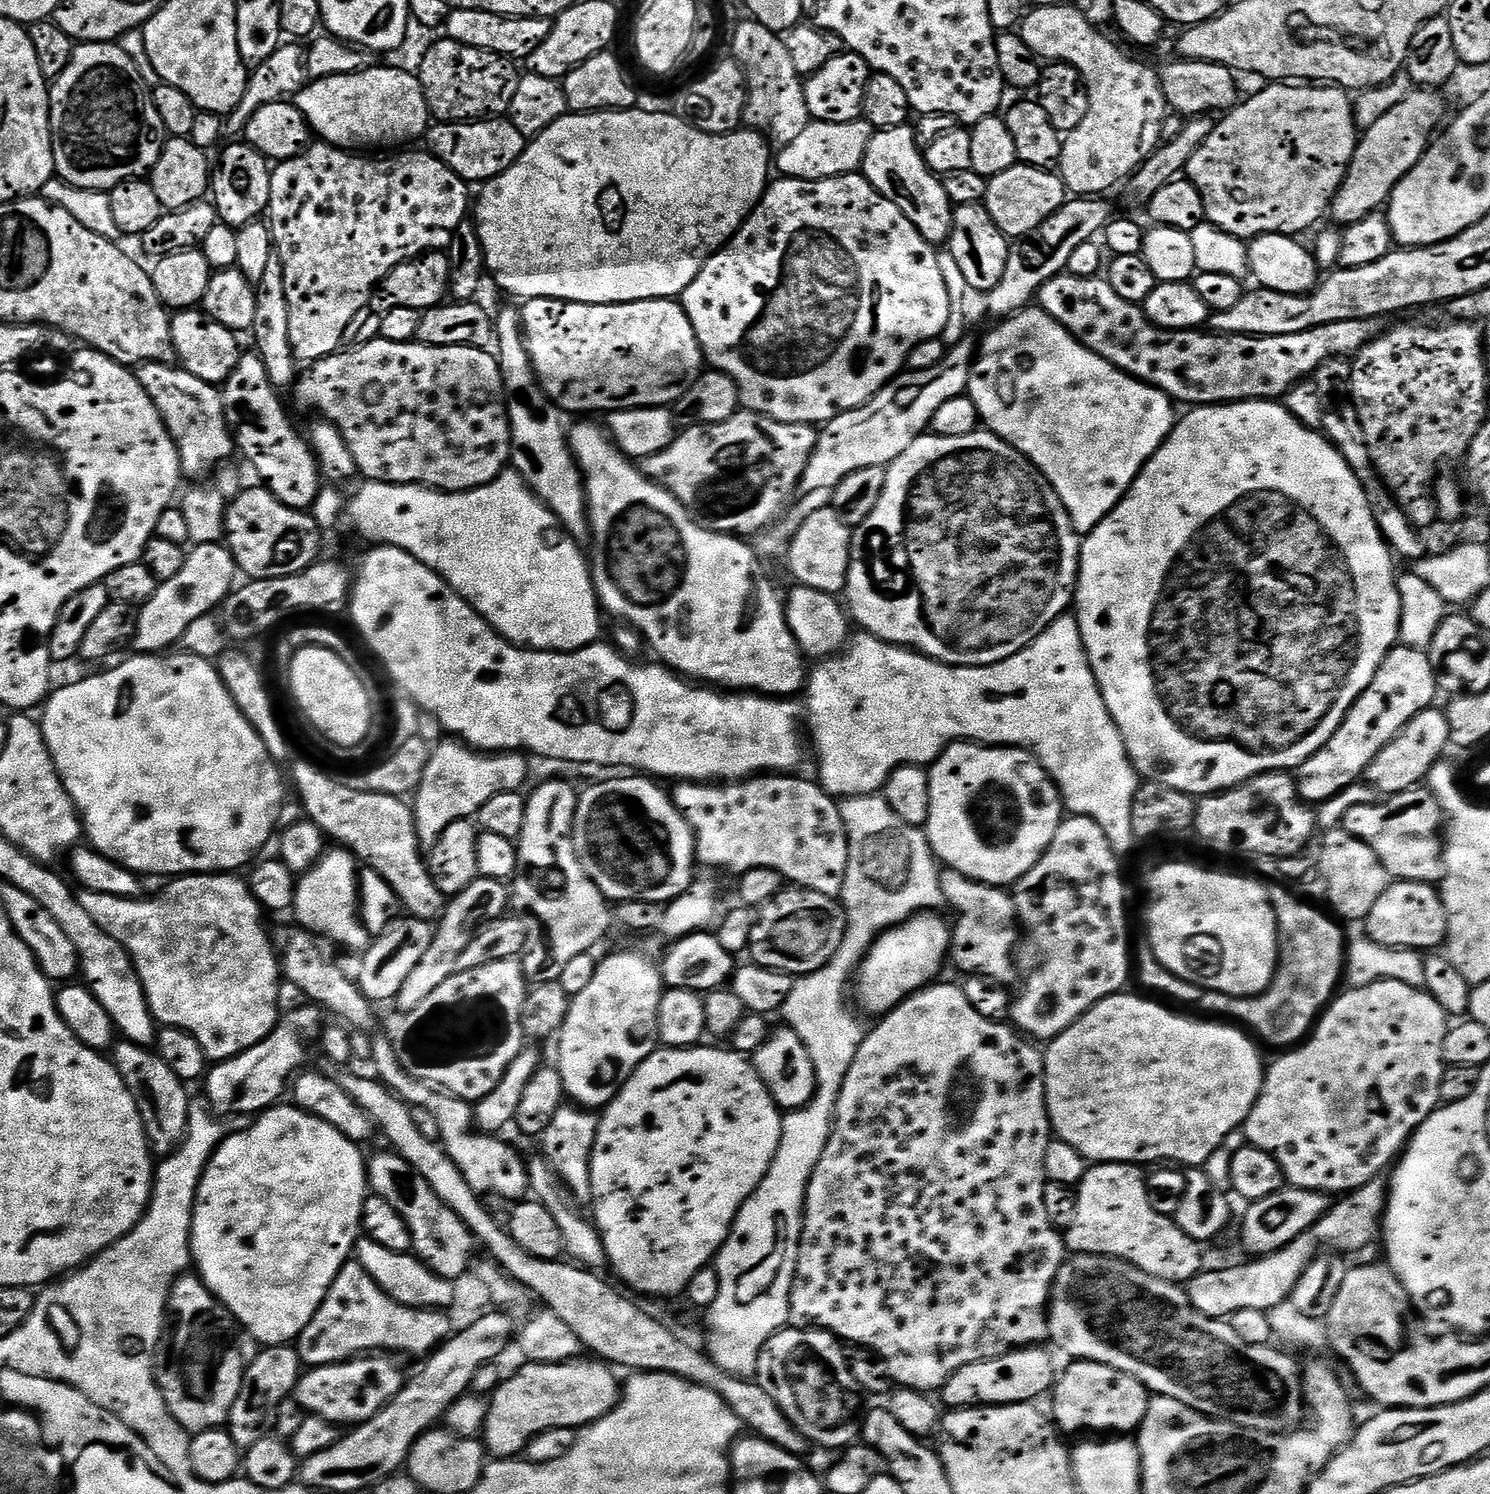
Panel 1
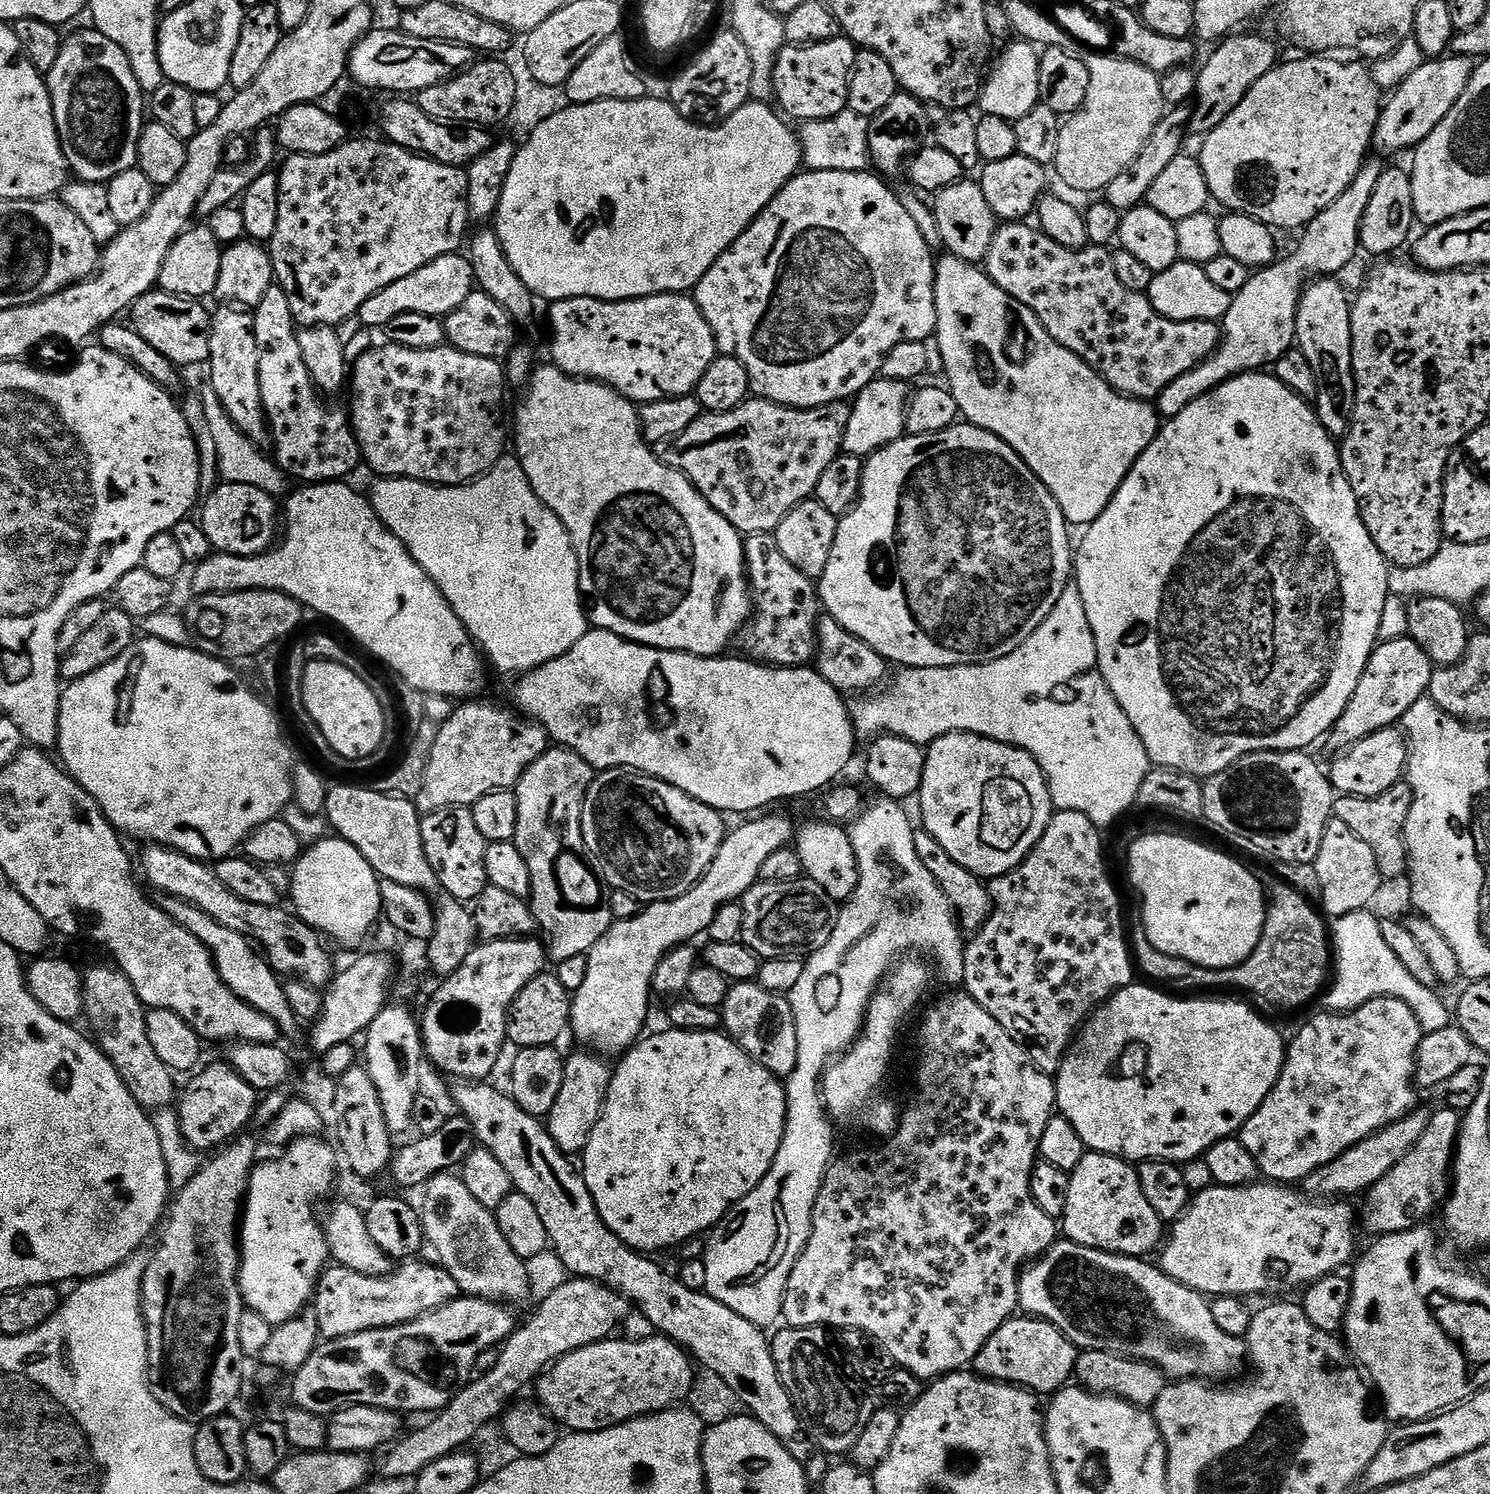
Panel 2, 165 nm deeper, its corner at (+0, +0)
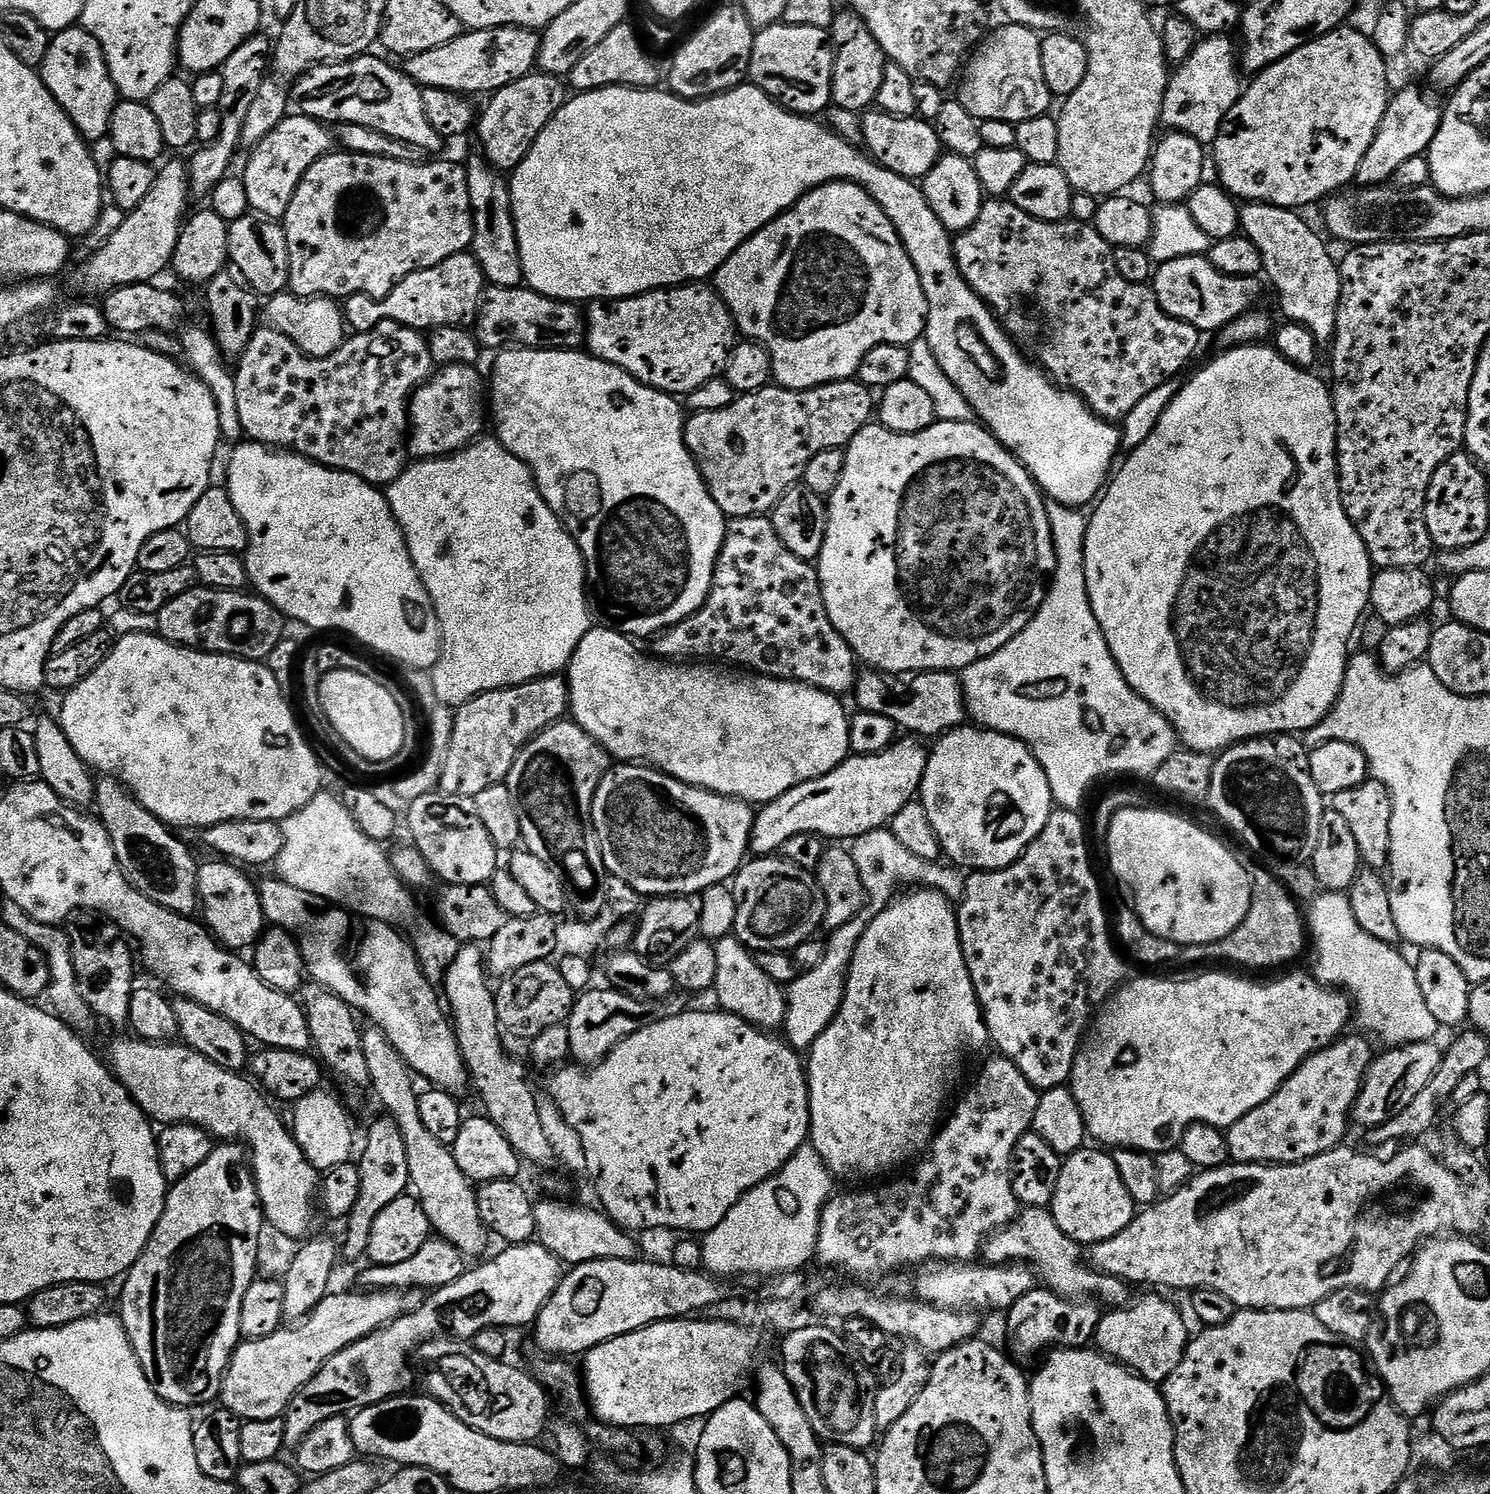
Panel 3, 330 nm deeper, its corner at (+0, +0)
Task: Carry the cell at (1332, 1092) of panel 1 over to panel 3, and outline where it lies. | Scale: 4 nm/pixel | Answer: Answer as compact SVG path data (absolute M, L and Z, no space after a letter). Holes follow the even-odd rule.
M1345 1035L1320 1052L1308 1056L1302 1066L1275 1092L1269 1100L1262 1102L1250 1114L1246 1114L1238 1122L1227 1129L1228 1155L1237 1164L1301 1164L1312 1156L1321 1156L1332 1148L1341 1147L1345 1143L1344 1135L1350 1129L1352 1108L1360 1093L1360 1085L1364 1075L1372 1065L1374 1051L1360 1036Z

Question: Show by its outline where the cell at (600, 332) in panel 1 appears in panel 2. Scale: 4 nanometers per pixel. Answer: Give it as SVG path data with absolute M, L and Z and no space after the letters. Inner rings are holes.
M688 294L646 296L638 300L595 300L589 296L575 296L555 301L549 308L552 308L548 312L548 320L552 323L551 363L568 376L598 380L615 392L621 392L637 406L695 393L710 362L718 355L714 334L695 299Z

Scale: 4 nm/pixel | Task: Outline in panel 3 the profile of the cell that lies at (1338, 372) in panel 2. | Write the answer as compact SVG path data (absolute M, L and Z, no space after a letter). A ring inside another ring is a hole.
M1245 203L1240 208L1240 232L1258 246L1262 254L1263 275L1276 287L1280 308L1294 324L1306 326L1322 346L1336 338L1340 305L1340 266L1337 257L1328 253L1325 237L1315 232L1299 211L1269 204Z

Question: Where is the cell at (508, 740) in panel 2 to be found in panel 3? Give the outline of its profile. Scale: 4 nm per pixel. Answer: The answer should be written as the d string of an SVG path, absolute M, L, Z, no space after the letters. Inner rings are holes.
M560 674L544 676L541 680L531 680L525 684L490 690L486 694L475 696L456 712L454 738L450 738L450 754L446 754L446 766L442 770L439 791L475 798L489 786L505 783L520 751L539 732L546 730L556 721L565 719L568 711L568 681Z

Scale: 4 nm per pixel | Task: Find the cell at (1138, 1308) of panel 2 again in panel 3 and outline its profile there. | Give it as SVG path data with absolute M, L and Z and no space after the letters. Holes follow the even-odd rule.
M1024 1208L1008 1227L988 1237L983 1249L983 1263L990 1265L1023 1262L1031 1266L1047 1287L1065 1298L1080 1298L1083 1292L1093 1292L1104 1306L1124 1306L1129 1303L1129 1285L1105 1276L1080 1261L1081 1245L1067 1236L1058 1226L1048 1208Z

